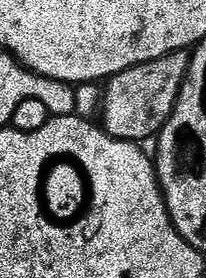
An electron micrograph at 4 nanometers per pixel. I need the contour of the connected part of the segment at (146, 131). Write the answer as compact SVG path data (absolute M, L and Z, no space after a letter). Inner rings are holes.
M175 51L161 59L155 59L149 63L126 69L112 79L107 80L106 86L103 88L102 104L102 118L104 117L102 126L104 130L116 139L125 139L131 143L143 144L144 139L155 140L159 136L160 130L168 123L172 110L176 107L184 78L188 76L189 62L190 55L188 51Z

